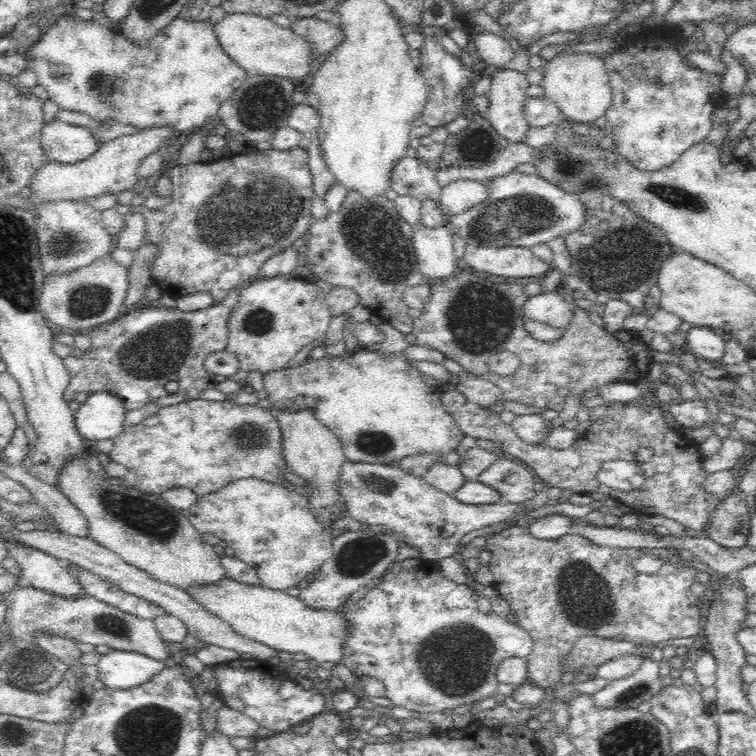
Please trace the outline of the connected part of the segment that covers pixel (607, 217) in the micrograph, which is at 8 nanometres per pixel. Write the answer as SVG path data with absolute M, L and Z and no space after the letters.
M606 186L586 187L577 197L590 212L586 211L587 217L578 230L565 236L566 248L572 257L571 272L594 292L606 290L608 298L623 300L633 308L640 308L645 304L650 288L657 284L659 268L666 258L670 258L672 245L658 227L610 197Z

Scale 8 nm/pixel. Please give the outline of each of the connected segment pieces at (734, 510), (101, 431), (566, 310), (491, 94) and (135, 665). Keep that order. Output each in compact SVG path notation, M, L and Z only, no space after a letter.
M736 492L723 497L704 530L708 537L724 548L746 546L750 536L750 513L744 499Z
M109 393L90 394L75 413L78 434L93 445L98 440L114 440L123 433L125 415L124 402Z
M555 291L531 296L523 306L523 317L546 324L564 332L571 325L573 311L560 294Z
M495 68L488 70L491 77L490 89L487 92L489 98L489 106L486 116L488 116L490 124L497 139L501 141L521 142L526 138L529 127L525 116L523 115L523 106L525 105L528 95L526 88L530 86L524 73L520 73L515 69Z
M112 650L97 662L97 673L104 686L126 690L156 676L169 662L124 650Z

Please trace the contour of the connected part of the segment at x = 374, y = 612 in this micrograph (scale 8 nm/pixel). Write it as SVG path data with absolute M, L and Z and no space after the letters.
M410 558L392 563L388 568L383 579L378 586L370 589L363 598L354 604L349 604L343 608L345 618L349 622L349 635L343 646L343 656L341 663L349 668L352 673L365 674L372 678L377 678L386 687L385 697L392 702L392 706L403 706L414 712L443 712L444 710L458 708L465 704L471 704L476 700L482 701L490 698L497 693L499 684L497 670L505 658L516 657L527 659L533 651L533 638L521 626L518 626L509 616L498 616L494 613L484 613L477 607L477 590L472 589L466 583L452 582L444 578L439 569L438 561L426 559Z

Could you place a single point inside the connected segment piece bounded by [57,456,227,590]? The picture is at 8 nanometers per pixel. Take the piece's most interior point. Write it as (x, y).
(143, 530)

